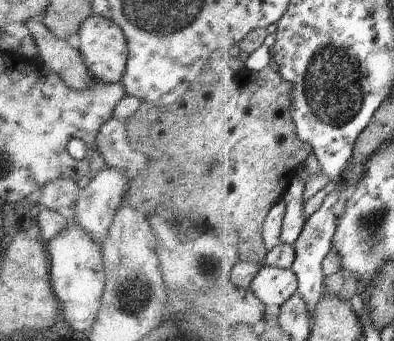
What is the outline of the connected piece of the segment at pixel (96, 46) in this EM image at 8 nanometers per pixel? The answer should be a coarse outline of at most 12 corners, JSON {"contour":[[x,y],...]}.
{"contour":[[91,14],[78,29],[92,78],[122,80],[126,37],[109,18]]}

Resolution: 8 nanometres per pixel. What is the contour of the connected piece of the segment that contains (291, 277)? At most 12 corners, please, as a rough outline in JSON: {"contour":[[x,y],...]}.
{"contour":[[268,264],[251,285],[268,306],[299,292],[296,271]]}

